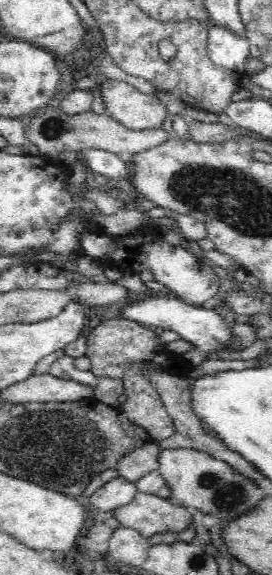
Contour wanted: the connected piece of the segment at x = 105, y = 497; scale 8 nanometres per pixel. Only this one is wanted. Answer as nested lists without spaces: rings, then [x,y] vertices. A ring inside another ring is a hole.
[[[120,476],[119,478],[113,478],[111,482],[106,482],[102,488],[95,491],[95,494],[88,498],[87,504],[98,515],[101,515],[128,506],[137,494],[136,483],[129,482]]]

